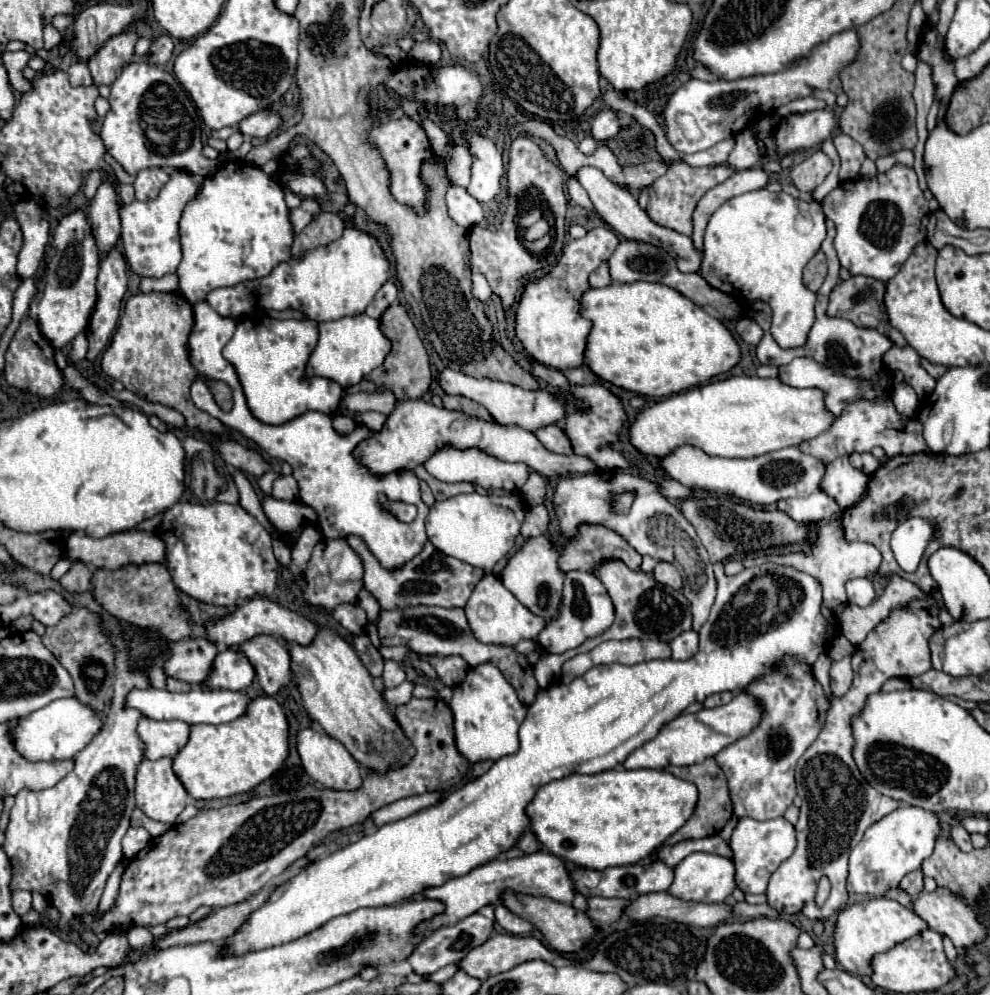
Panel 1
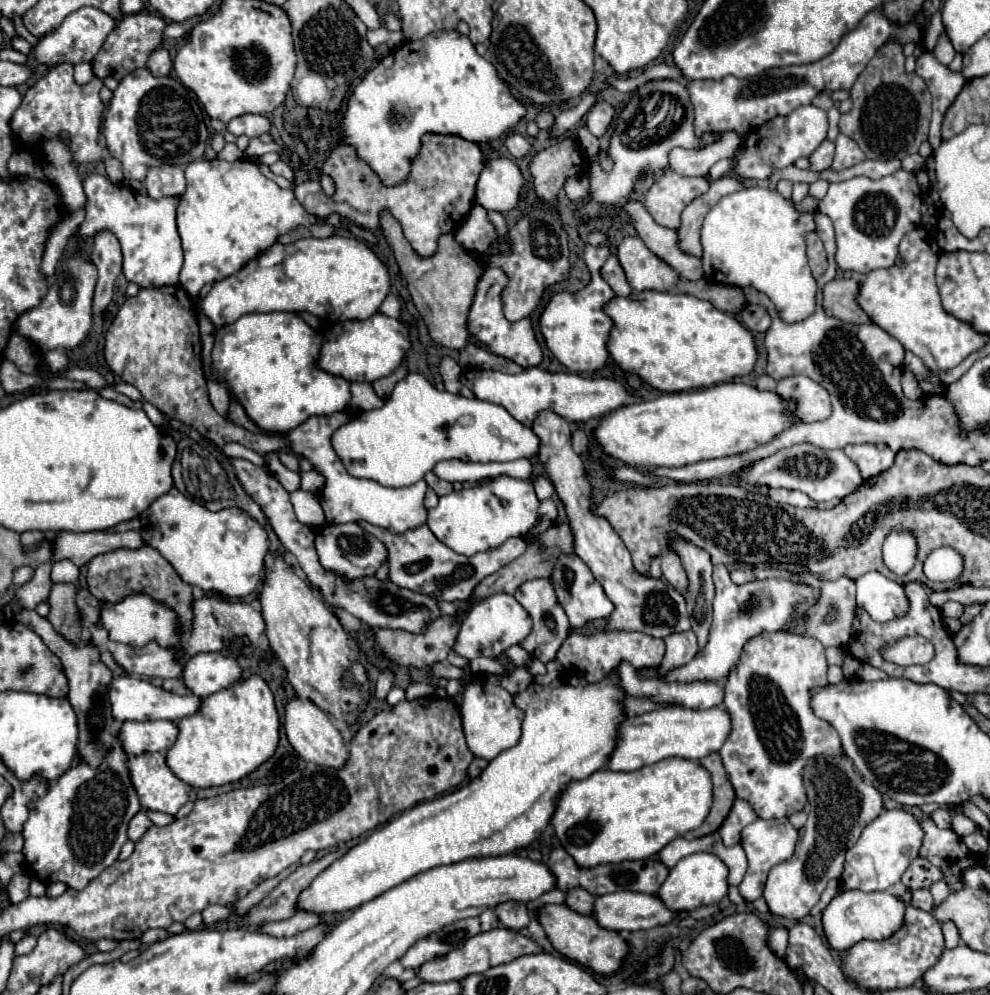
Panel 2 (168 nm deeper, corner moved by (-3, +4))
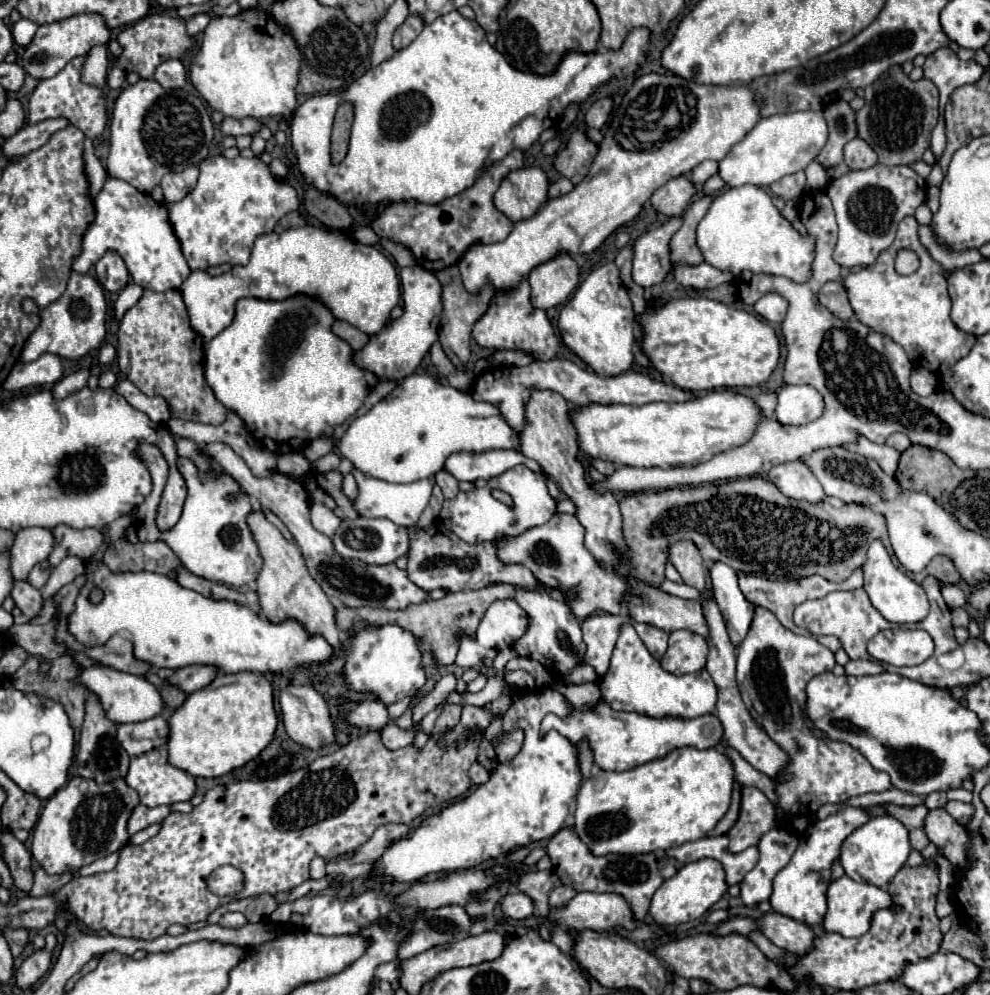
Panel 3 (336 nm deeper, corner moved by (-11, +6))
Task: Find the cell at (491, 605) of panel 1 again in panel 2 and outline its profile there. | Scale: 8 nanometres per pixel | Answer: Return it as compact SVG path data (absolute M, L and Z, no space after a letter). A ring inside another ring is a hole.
M495 593L475 601L473 609L467 611L467 621L463 621L461 631L455 639L455 651L467 659L475 659L479 655L495 657L507 651L507 647L521 643L529 635L531 627L533 623L529 619L529 613L525 611L525 607L521 607L521 603L513 595Z

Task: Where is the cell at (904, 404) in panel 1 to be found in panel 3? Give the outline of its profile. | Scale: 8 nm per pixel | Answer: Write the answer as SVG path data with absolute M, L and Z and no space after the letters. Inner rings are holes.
M913 369L911 373L911 389L917 393L917 395L931 395L935 389L937 389L937 377L927 371L927 369Z

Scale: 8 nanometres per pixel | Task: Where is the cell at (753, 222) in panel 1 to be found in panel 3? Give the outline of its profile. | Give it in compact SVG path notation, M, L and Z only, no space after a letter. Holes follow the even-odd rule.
M755 185L723 189L713 199L697 225L697 247L701 249L705 263L721 271L731 271L733 275L753 271L805 281L805 277L809 277L809 265L813 263L813 241L799 235L773 207L769 193Z

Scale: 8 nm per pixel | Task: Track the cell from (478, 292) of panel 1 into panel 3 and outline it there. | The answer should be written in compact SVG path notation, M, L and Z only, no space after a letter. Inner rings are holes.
M521 281L513 291L497 291L487 313L473 327L473 339L485 349L521 349L535 359L553 359L559 351L557 335L543 309L531 305L531 289L527 281Z

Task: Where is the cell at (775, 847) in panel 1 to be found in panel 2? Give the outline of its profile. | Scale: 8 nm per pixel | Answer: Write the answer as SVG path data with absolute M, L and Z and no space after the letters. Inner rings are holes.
M755 819L751 825L747 825L741 831L741 847L747 853L747 873L743 877L743 881L739 883L739 893L745 897L745 901L755 901L757 897L763 895L763 887L767 881L767 875L771 871L771 867L783 863L785 859L789 859L795 851L795 843L797 843L797 829L789 823L789 819Z

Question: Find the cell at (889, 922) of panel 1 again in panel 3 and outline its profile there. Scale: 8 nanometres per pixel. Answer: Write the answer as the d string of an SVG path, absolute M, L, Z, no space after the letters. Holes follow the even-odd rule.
M847 875L833 879L827 887L827 905L829 911L825 915L825 931L829 933L841 933L845 937L861 937L863 933L869 931L869 917L877 911L877 909L885 909L885 907L893 907L889 893L885 893L883 889L869 885L869 883L857 883L853 879L849 879Z

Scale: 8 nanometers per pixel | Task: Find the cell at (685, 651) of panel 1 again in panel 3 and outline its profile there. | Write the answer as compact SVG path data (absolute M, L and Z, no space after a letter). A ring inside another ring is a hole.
M673 631L669 635L667 653L661 659L661 667L673 675L695 673L705 667L707 661L707 641L691 631Z

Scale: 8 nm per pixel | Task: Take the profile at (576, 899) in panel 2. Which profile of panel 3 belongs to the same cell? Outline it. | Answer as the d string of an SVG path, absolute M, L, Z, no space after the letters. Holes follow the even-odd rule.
M559 885L549 891L549 905L551 907L565 905L565 901L569 901L569 897L573 897L573 895L575 895L575 889L569 889L569 885Z

